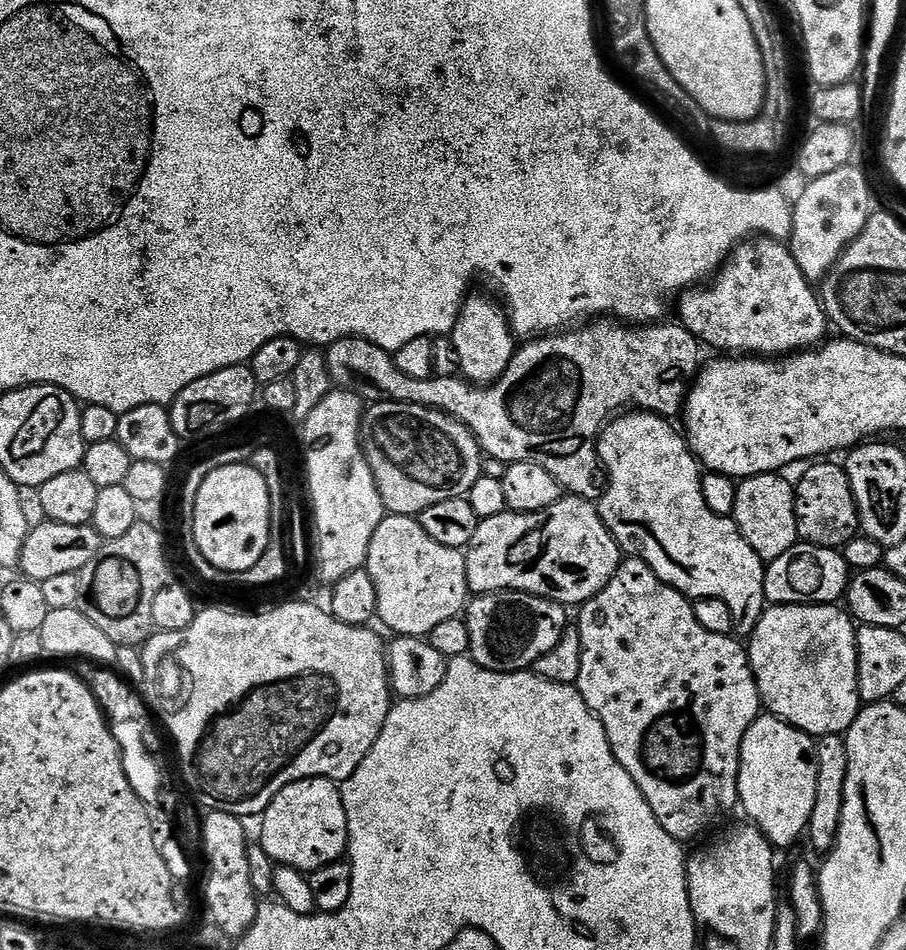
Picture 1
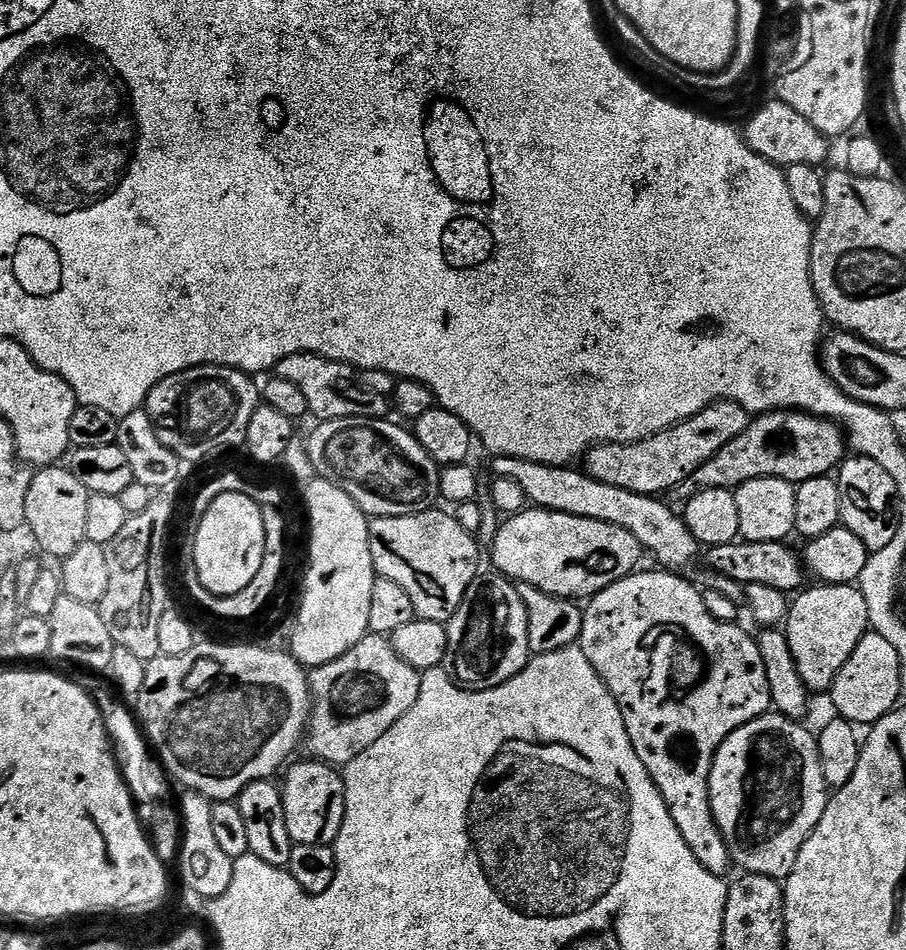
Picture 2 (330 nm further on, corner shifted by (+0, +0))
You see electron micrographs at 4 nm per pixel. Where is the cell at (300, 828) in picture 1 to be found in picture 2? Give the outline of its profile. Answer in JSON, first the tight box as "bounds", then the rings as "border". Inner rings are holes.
{"bounds":[282,758,346,845],"border":[[[304,758],[301,764],[295,764],[287,769],[288,777],[282,780],[286,830],[290,830],[293,844],[335,845],[346,814],[343,775],[333,765],[311,758]]]}

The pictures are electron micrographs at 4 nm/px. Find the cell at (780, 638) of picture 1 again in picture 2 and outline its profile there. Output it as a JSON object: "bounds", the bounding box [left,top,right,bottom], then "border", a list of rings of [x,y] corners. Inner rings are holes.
{"bounds":[786,583,870,694],"border":[[[825,583],[816,587],[820,588],[805,587],[791,601],[786,621],[788,641],[798,662],[798,674],[802,674],[802,682],[812,694],[827,693],[831,689],[842,666],[850,662],[854,646],[858,646],[870,630],[866,598],[862,598],[859,587]]]}

